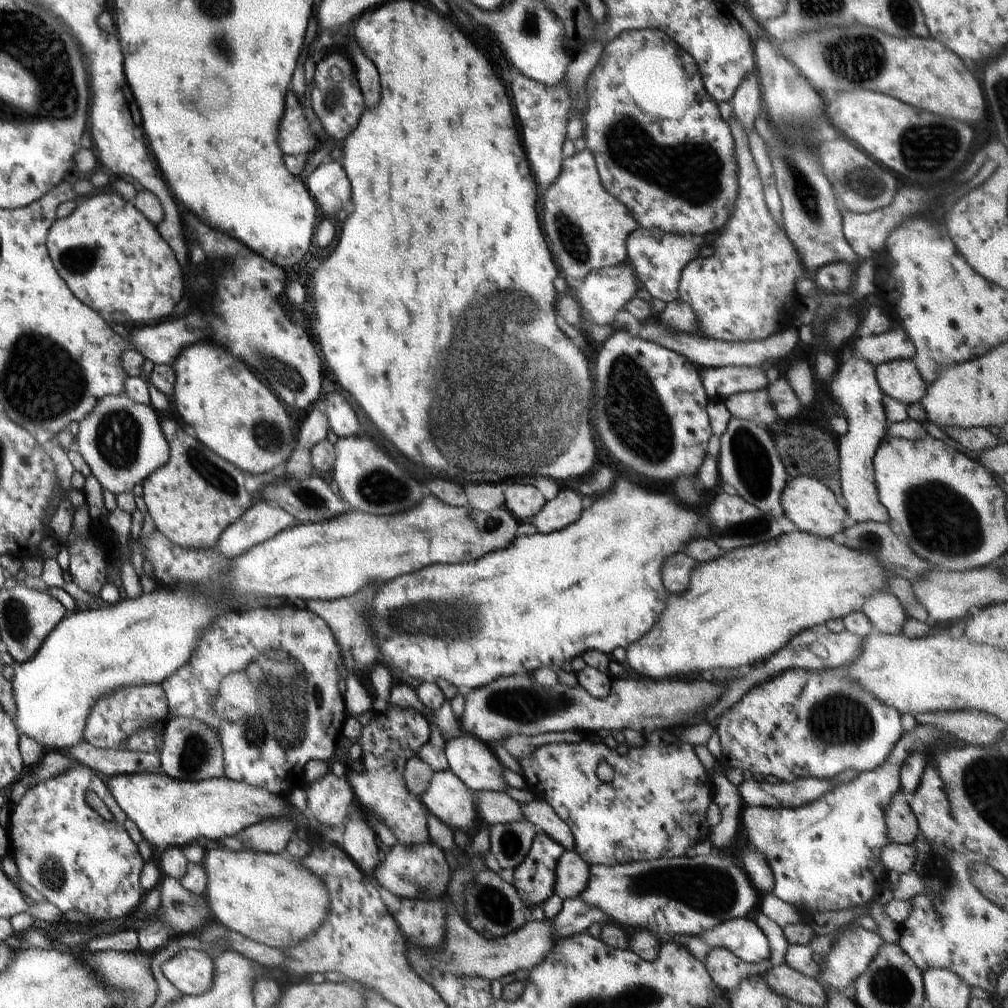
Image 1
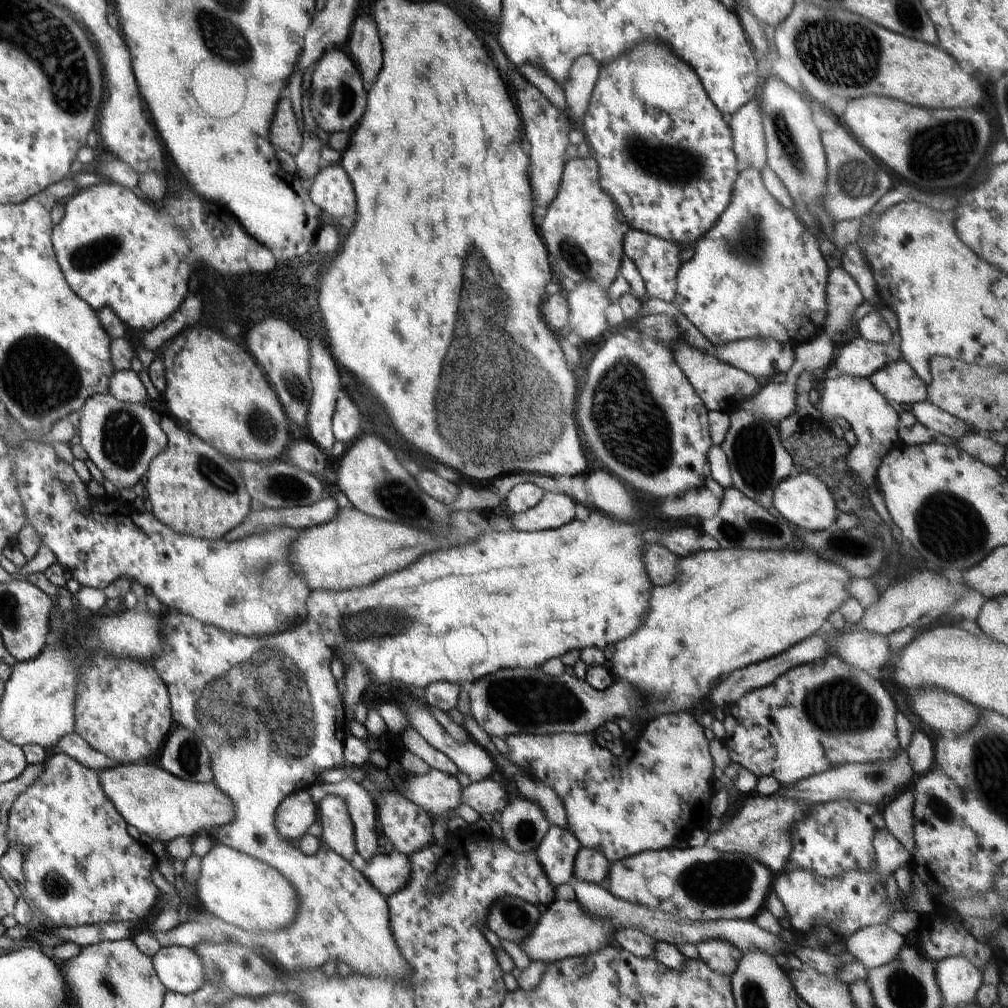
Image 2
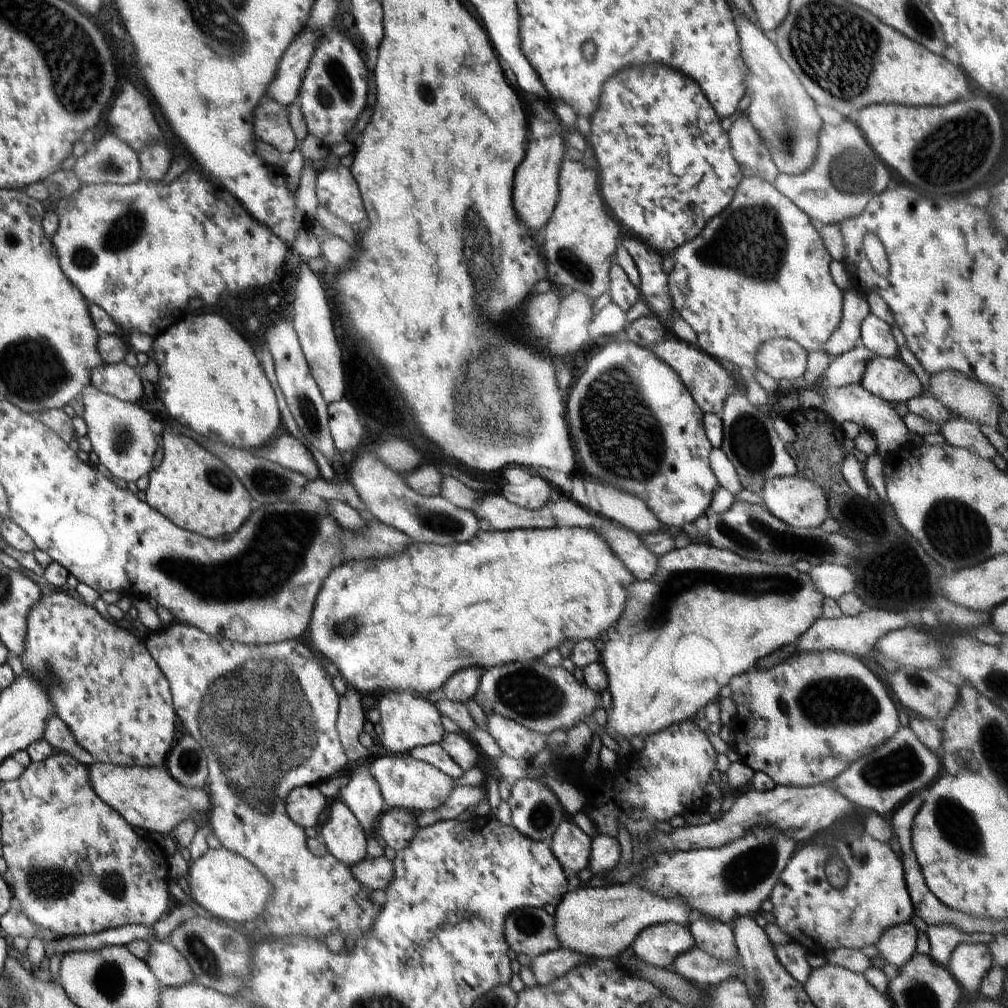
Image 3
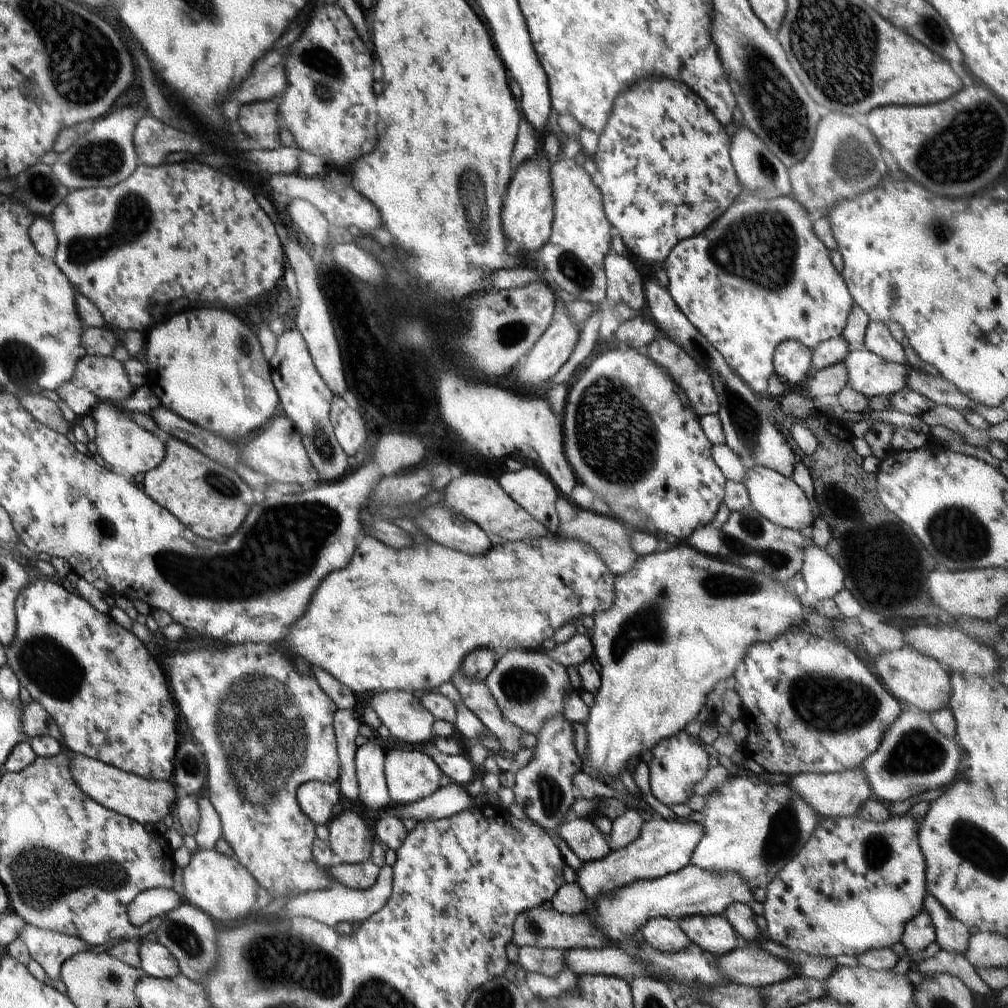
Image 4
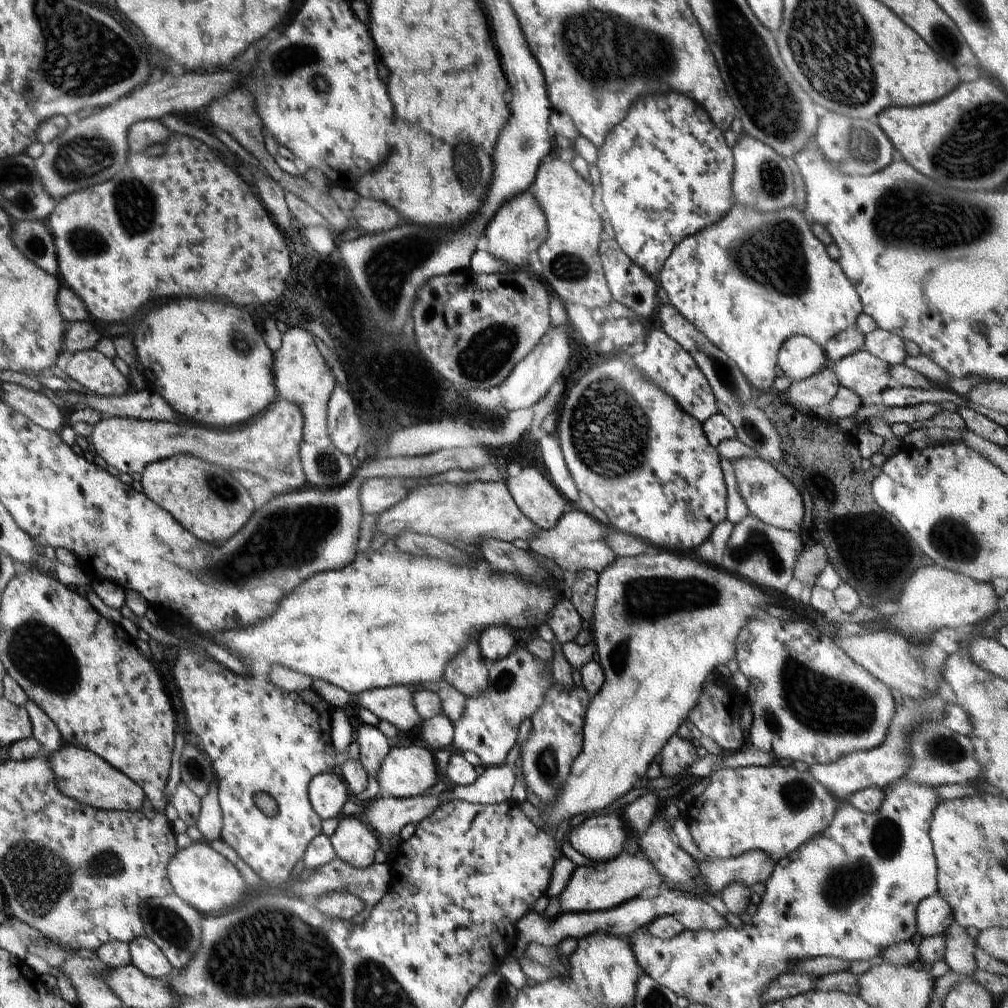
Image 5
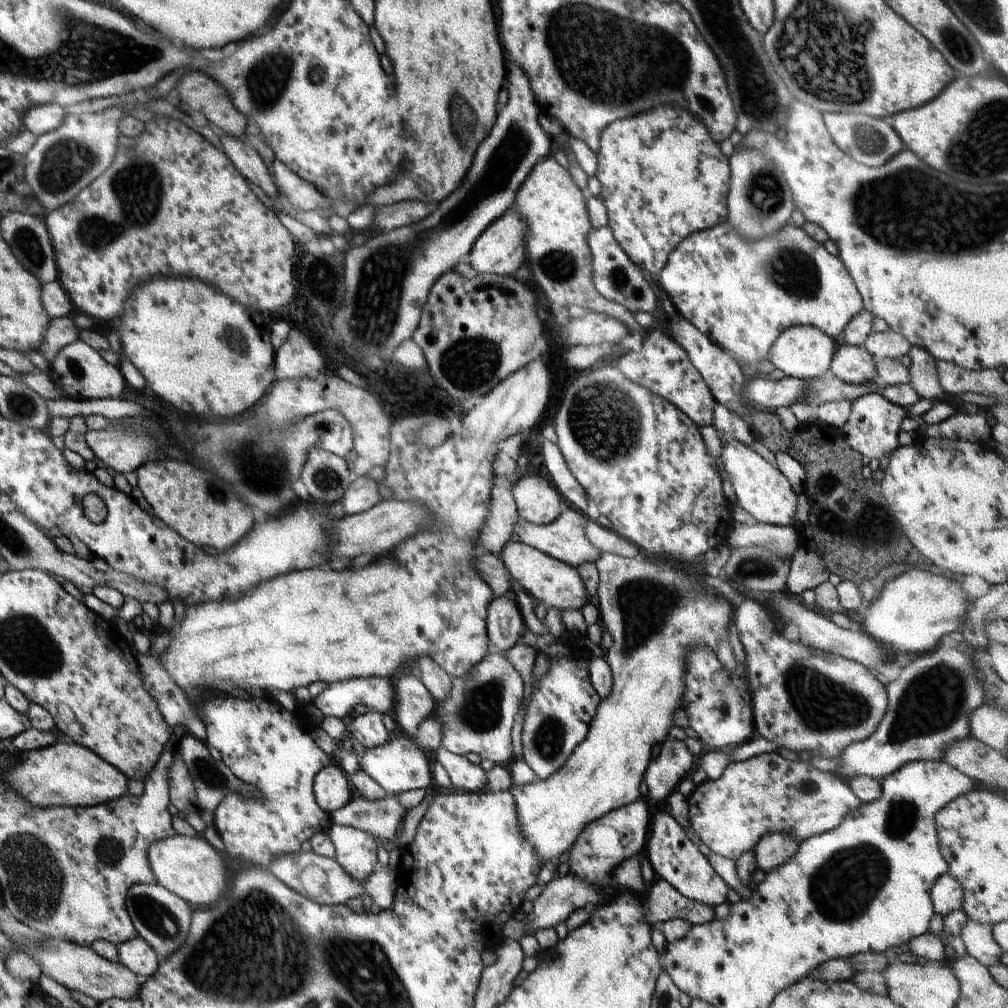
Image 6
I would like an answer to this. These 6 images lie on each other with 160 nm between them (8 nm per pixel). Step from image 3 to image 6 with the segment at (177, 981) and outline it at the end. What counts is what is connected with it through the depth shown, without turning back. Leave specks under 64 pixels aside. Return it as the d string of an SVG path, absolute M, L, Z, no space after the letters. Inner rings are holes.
M140 936L117 945L119 962L140 978L149 978L158 970L160 958Z

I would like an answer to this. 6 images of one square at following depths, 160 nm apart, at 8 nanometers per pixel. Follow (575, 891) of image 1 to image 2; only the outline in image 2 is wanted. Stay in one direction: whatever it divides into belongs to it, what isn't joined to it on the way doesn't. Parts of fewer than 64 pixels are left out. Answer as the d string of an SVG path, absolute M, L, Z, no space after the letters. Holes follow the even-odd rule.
M582 847L573 862L572 878L599 885L607 877L609 866L602 853Z

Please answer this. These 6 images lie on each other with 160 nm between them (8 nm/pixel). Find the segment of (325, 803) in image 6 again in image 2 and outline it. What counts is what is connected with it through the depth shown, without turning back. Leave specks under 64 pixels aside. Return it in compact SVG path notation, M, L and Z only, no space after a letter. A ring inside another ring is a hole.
M299 787L280 801L275 812L274 826L282 838L299 840L318 821L317 815L317 807L310 797L308 787Z

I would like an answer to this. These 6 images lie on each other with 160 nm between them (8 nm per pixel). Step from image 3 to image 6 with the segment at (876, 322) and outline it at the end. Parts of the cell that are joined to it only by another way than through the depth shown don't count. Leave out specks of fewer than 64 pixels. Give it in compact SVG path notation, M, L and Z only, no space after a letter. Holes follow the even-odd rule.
M888 329L886 332L872 331L862 346L876 361L902 358L913 347L901 334Z

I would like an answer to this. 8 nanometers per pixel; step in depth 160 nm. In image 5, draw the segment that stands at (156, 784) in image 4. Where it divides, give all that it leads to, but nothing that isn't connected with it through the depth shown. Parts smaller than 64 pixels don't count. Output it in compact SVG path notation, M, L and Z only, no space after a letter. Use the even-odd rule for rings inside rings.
M64 743L62 748L49 754L49 761L54 771L53 782L62 794L98 810L142 812L142 804L147 800L142 787L92 751Z

